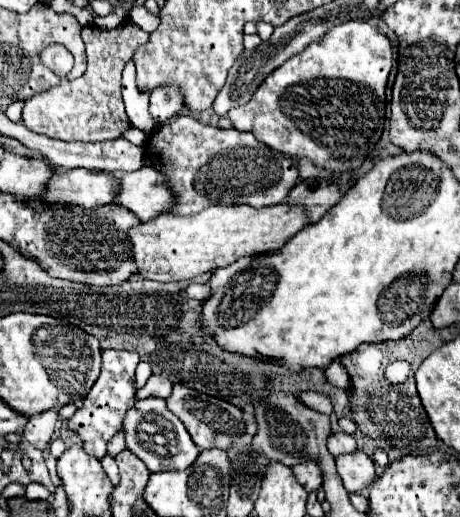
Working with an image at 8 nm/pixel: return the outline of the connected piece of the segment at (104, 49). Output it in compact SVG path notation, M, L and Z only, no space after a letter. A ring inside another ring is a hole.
M125 20L125 24L113 30L101 30L97 26L83 28L83 42L89 52L85 74L75 80L63 78L59 86L29 98L23 108L25 126L37 134L47 134L49 138L65 142L101 142L119 138L131 128L121 100L121 72L133 52L145 44L147 36L149 34L131 20Z

